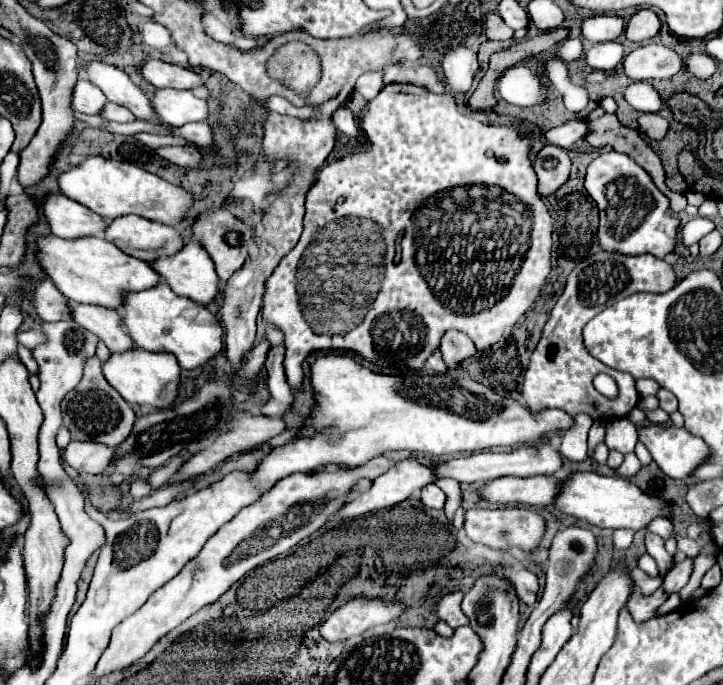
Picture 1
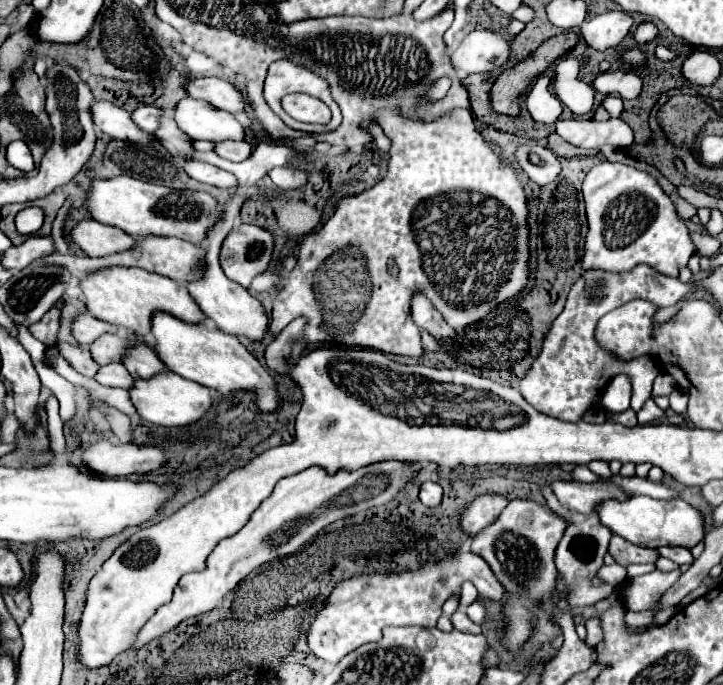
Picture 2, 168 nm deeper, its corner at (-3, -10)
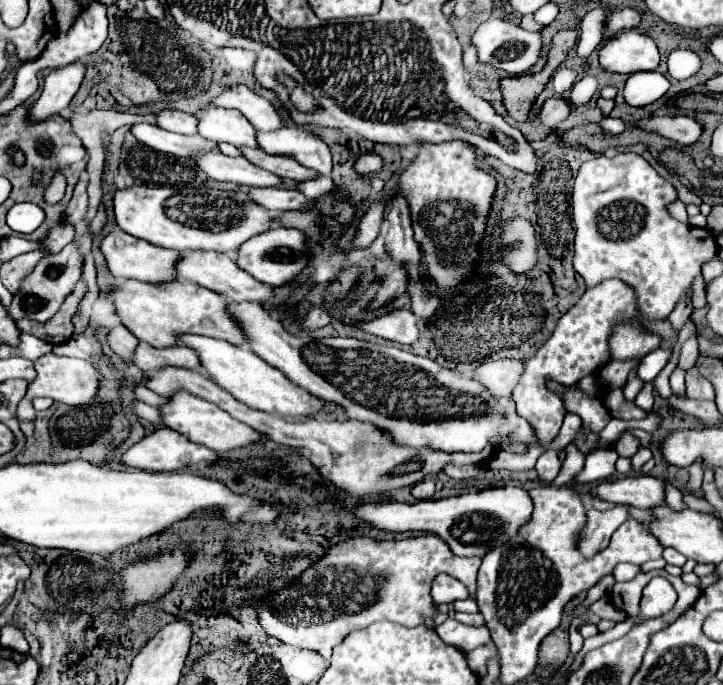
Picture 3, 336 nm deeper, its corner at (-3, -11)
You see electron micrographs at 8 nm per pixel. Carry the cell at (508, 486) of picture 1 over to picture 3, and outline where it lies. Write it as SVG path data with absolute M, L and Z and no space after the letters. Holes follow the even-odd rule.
M627 476L623 480L605 482L589 494L607 502L629 504L635 508L657 508L665 504L665 486L669 480L655 476Z

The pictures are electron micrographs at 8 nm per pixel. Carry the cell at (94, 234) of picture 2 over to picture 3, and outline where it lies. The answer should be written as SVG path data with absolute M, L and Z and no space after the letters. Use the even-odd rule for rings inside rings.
M115 228L107 238L101 242L101 250L107 258L107 266L115 278L133 278L149 284L159 284L159 282L173 282L177 280L177 262L181 260L181 252L177 250L167 250L155 244L149 244L141 238L135 238L121 228Z

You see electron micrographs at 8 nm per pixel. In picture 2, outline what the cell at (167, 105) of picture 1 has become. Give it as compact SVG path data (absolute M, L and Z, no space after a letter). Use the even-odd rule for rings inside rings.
M185 97L177 103L173 117L175 117L177 127L191 139L241 141L245 137L245 129L239 125L239 121L231 113L213 109L213 105L209 105L207 101Z

